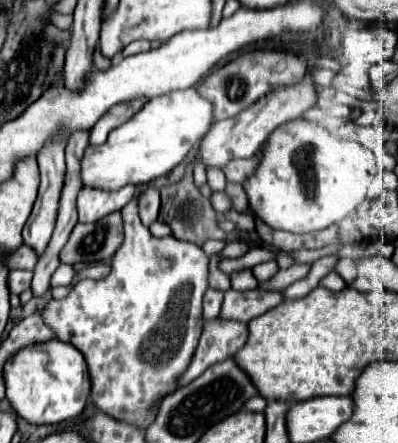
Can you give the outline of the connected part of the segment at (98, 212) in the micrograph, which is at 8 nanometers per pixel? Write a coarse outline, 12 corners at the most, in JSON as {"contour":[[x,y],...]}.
{"contour":[[134,185],[118,191],[84,187],[78,193],[78,221],[94,223],[120,211]]}

